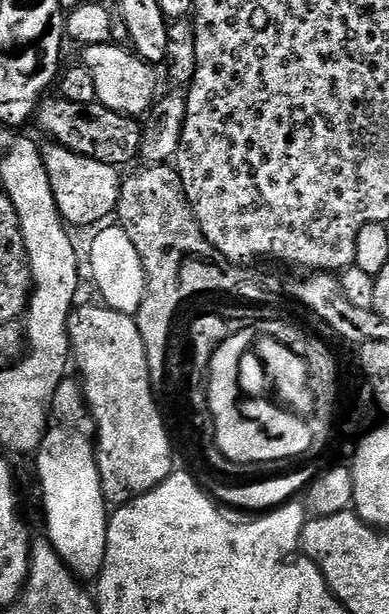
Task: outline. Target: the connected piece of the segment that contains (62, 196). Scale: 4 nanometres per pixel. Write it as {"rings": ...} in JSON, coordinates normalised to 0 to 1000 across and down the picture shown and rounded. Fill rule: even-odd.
{"rings":[[[126,230],[118,235],[103,241],[103,249],[118,283],[126,285],[129,305],[136,306],[139,327],[165,362],[185,371],[252,368],[265,357],[283,349],[288,352],[303,339],[314,308],[308,277],[198,251],[144,231]]]}

